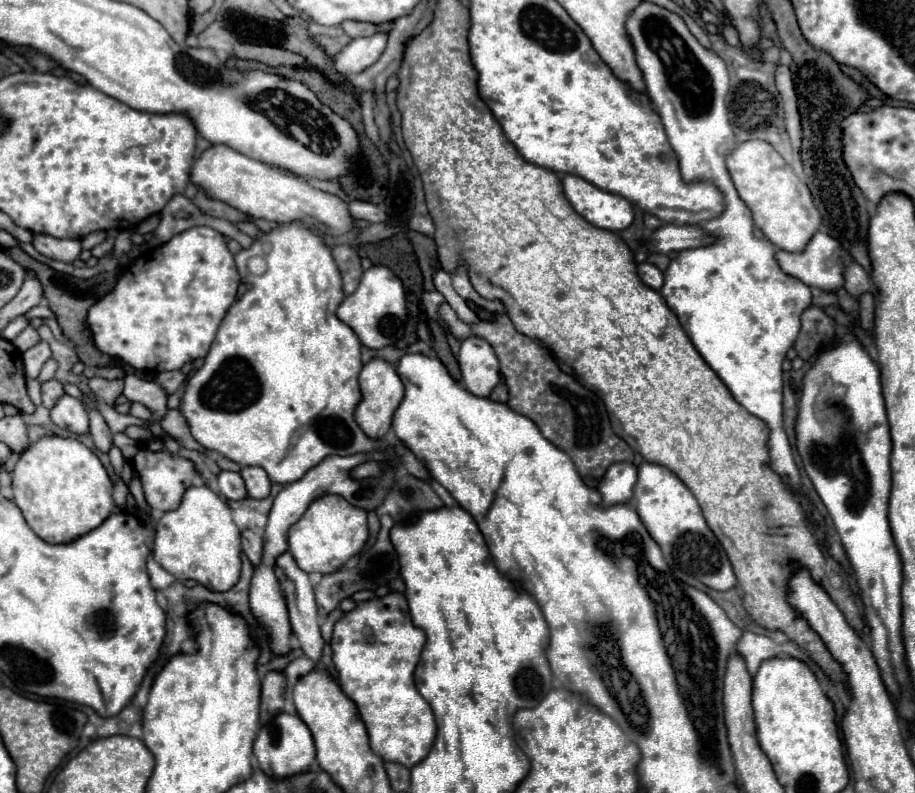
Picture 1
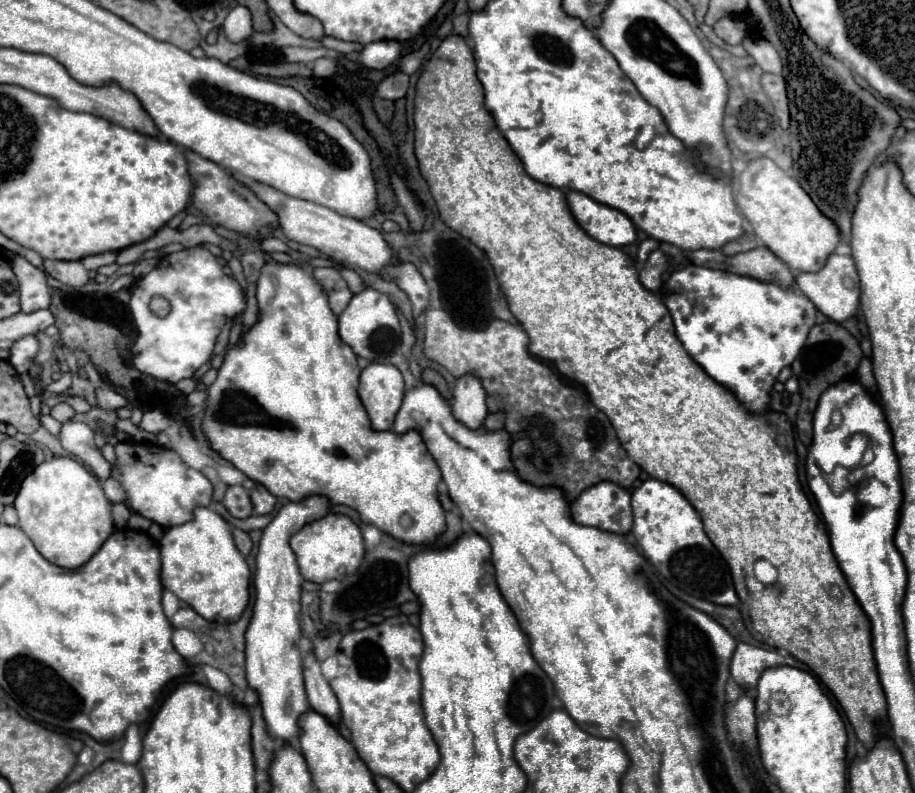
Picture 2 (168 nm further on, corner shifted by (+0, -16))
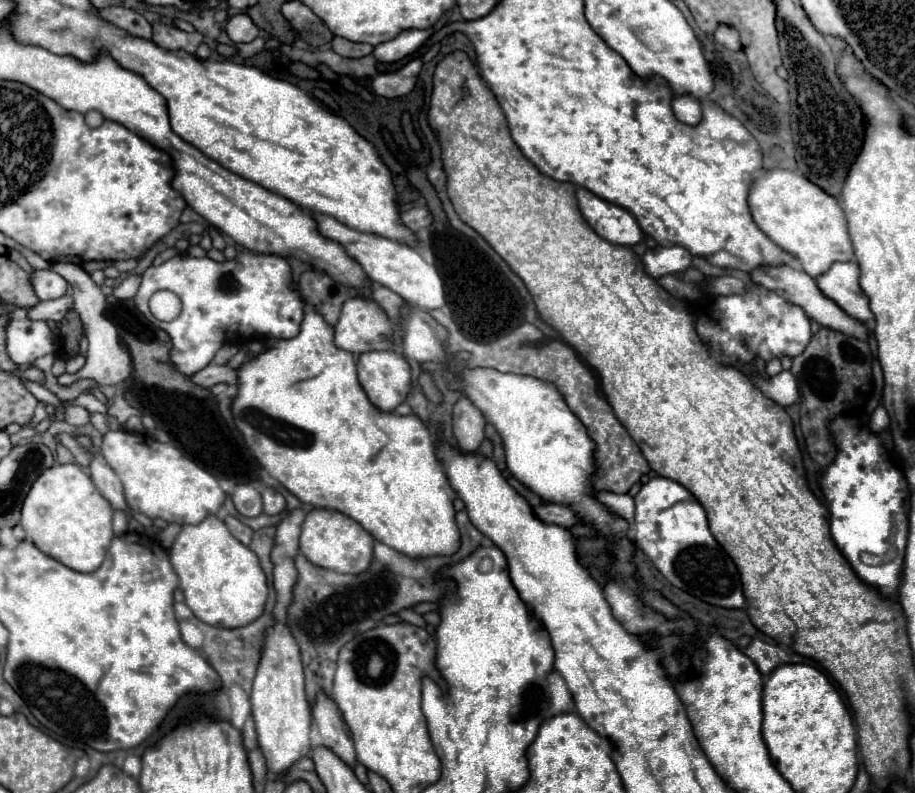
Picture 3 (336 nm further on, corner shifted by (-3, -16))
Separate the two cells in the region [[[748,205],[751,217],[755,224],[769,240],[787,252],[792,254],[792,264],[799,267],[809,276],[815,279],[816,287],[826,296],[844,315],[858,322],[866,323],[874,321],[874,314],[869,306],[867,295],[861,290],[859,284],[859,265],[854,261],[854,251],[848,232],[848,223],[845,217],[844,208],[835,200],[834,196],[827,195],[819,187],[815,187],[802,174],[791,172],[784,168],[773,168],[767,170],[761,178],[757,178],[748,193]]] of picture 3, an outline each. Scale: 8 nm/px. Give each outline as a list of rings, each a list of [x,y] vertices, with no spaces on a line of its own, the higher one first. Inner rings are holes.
[[[784,168],[767,170],[757,178],[748,193],[748,205],[755,224],[769,240],[792,254],[792,264],[814,279],[834,262],[854,261],[844,208],[802,174]]]
[[[856,261],[834,262],[827,272],[816,276],[816,287],[826,296],[844,315],[858,322],[874,321],[874,314],[869,306],[867,295],[859,284],[860,270]]]

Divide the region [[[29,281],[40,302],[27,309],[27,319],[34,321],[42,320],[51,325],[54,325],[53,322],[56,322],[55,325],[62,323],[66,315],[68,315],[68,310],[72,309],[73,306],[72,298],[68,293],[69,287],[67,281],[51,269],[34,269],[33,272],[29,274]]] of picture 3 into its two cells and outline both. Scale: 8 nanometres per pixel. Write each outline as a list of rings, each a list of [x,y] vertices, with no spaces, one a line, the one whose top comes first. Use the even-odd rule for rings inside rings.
[[[34,269],[29,281],[40,301],[56,300],[69,292],[67,281],[51,269]]]
[[[70,294],[61,296],[56,300],[40,301],[37,305],[27,309],[26,315],[29,320],[42,320],[48,324],[55,325],[62,323],[68,310],[72,309],[73,303]]]

